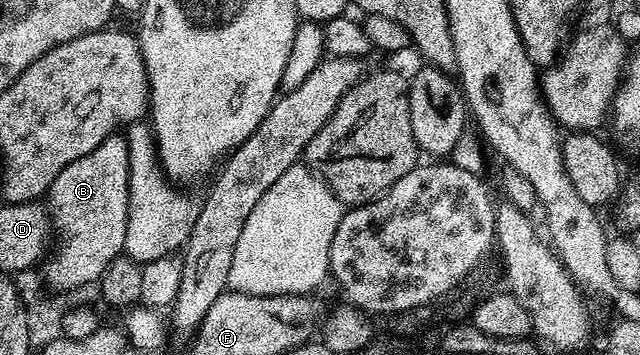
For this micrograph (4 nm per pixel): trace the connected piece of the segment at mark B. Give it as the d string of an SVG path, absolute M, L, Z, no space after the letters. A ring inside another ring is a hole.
M113 135L105 139L90 155L74 159L54 179L46 194L46 208L54 222L55 232L60 233L61 245L56 254L43 262L44 281L52 289L80 289L83 285L99 282L106 267L114 258L124 253L126 227L128 226L128 200L130 199L130 155L123 136Z

